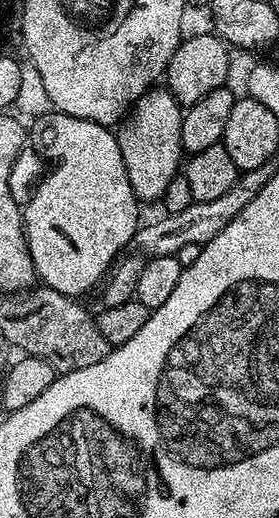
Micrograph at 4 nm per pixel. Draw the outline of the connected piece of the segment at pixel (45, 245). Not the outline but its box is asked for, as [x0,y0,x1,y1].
[23,111,139,299]

